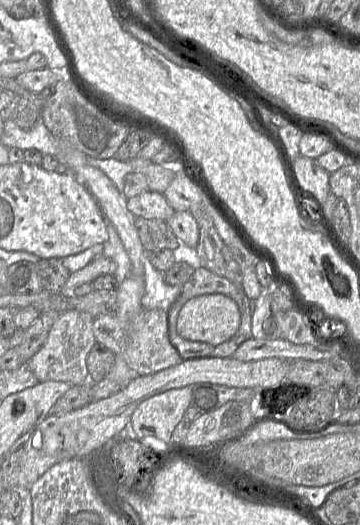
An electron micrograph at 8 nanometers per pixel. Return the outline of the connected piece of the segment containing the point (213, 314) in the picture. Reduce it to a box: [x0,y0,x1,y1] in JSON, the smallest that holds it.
[177,295,241,346]

